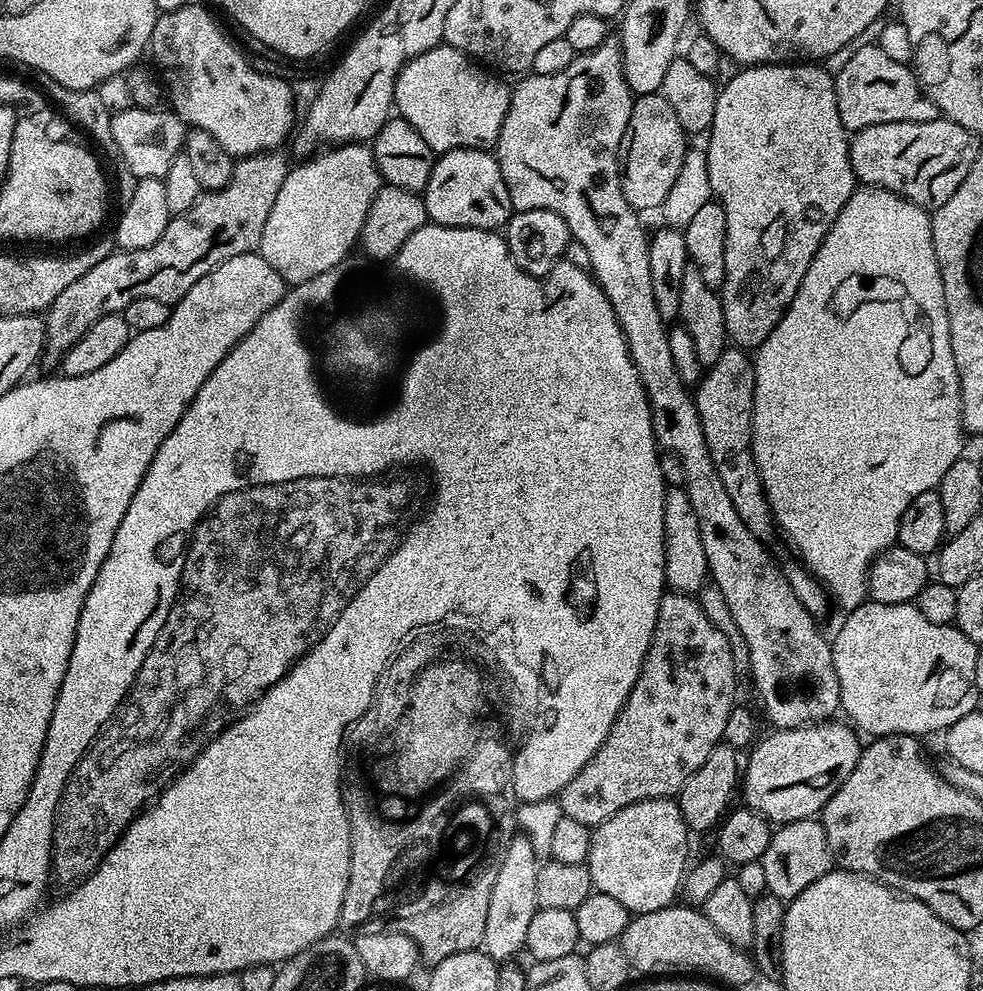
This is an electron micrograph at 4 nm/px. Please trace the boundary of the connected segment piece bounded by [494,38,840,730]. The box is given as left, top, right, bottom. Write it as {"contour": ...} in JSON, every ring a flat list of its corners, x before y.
{"contour":[[609,38,604,41,602,46,598,46,589,52,577,54,574,62,570,62,570,66,566,66,566,70,562,70,558,74,546,74,545,76,528,74,521,80,524,81,512,88,510,110,506,110,506,122,502,122,502,130,498,134,494,149,496,161,502,170,502,178,506,182,506,190,510,190,512,207,517,212,541,208,542,210,554,210,554,214,562,214,562,218,566,218,568,228,572,232,572,238,582,246,586,246,591,275,596,283,600,285,600,289,606,294,606,298,618,318,620,328,624,332,628,349,632,355,632,361,642,378,642,386,646,390,648,401,650,402,650,414,652,415,652,425,654,426,657,445,665,452,673,452,682,462,682,470,684,471,682,487,684,493,690,498,690,506,694,506,694,514,698,514,698,530,702,534,702,550,706,550,708,575,714,587,722,590,722,598,726,598,726,606,730,608,730,614,734,618,734,622,738,626,746,646,750,650,750,681,752,680,757,694,760,695,760,704,764,707,765,718,772,723,771,727,776,730,781,728,801,728,807,724,823,724,831,721,835,717,832,715,838,712,840,708,840,691,838,690,838,676,834,674,834,658,832,657,832,646,829,637,827,635,824,637,816,629,817,621,798,602,798,598,794,598,794,590,790,590,790,582,787,575,782,571,782,568,780,572,779,566,772,561,771,554,764,549,765,541,761,537,755,536,746,526,746,522,742,522,742,518,738,518,738,510,734,510,734,502,730,502,730,494,726,494,726,486,722,486,722,478,718,478,718,470,714,470,714,458,710,458,710,450,706,446,706,434,702,434,702,422,698,418,698,410,696,409,693,393,690,391,689,385,684,384,682,378,678,378,678,370,674,370,674,357,670,355,670,342,668,341,669,325,658,314,658,306,654,303,654,285,650,282,650,254,648,253,650,236,647,231,644,233,644,228,640,225,641,217,636,209,630,206,630,202,626,202,626,198,622,194,622,186,620,185,620,143,622,142,622,134,626,134,626,122,630,122,630,110,634,99,634,93,628,89,628,83,624,77,620,45,615,39]]}

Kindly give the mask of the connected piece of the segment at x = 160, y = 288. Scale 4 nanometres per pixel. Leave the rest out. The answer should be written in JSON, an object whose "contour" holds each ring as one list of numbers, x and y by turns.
{"contour":[[273,150,237,159,232,165,230,182,217,192,205,191,190,210,175,213,154,246,133,252,112,250,109,256,101,255,98,266,90,266,78,282,66,286,46,309,43,321,47,351,62,354,74,346,98,318,123,313,134,298,158,298,158,302,175,306,190,286,210,274,214,266,238,254,257,251,266,218,270,218,274,198,278,198,278,190,282,190,290,167,289,157,282,153]]}

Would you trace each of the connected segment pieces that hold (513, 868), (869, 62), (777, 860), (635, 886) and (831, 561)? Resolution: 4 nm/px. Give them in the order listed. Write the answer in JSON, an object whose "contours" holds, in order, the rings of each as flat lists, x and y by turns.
{"contours":[[[523,834,516,837,502,848,498,878,494,878,494,890,490,890,490,910,486,910,486,934,482,951,492,960,508,962,519,952,525,951,526,929,530,918,534,918,536,895,538,894,538,870,541,861,532,847,530,838]],[[875,43,863,44,841,66,840,73,837,71,834,76,838,114,844,128,859,130,886,122,930,122,941,119,936,104,925,94,909,65,894,62,894,58,882,54]],[[819,819,799,820,789,824,781,824,770,838,770,846,766,846,763,858,766,870,766,886,768,892,779,900,793,900,806,886,818,882,826,873,833,871,832,852,826,842,826,830]],[[672,798,639,800,614,814,606,822,595,825,587,866,590,870,593,889,602,894,610,894,617,902,622,902,629,913,653,912,669,907,681,891,681,881,686,873,688,860,688,839,690,833,682,818,679,803]],[[867,186,857,187,853,192,852,197,846,202,846,206,842,206,842,210,838,214,838,218,834,218,834,222,830,226,830,230,826,234,826,238,818,246,818,250,814,254,814,258,810,262,810,266,806,270,806,278,802,278,802,286,798,286,798,294,790,302,790,306,782,314,782,318,778,322,778,326,774,326,774,330,770,330,770,334,766,338,766,342,762,342,760,347,754,352,754,410,752,411,752,456,756,459,756,469,760,471,760,481,764,484,764,493,768,499,768,510,772,513,772,519,775,527,784,531,784,536,790,543,796,547,796,552,801,556,803,567,807,568,821,584,824,585,829,597,833,601,836,600,844,607,844,610,857,608,858,605,865,603,868,594,868,568,874,560,897,543,896,535,898,534,898,522,902,522,902,514,906,514,906,506,910,506,910,502,914,502,914,498,918,498,918,494,926,494,927,492,939,489,942,478,946,474,946,470,950,470,950,466,954,466,956,460,961,459,964,448,964,439,966,433,964,423,962,422,962,398,960,397,960,379,958,378,958,370,954,362,954,354,950,346,950,326,948,325,948,315,946,314,946,302,944,301,944,287,942,286,942,278,938,270,938,258,934,254,934,242,932,241,932,217,925,209,917,206,914,202,910,202,905,196,899,196,893,192,888,192,884,188,869,188]]]}

